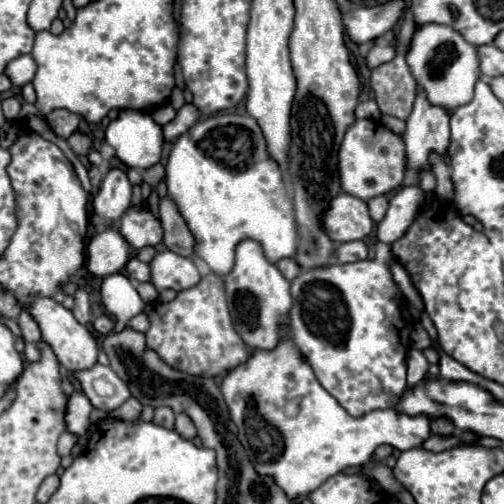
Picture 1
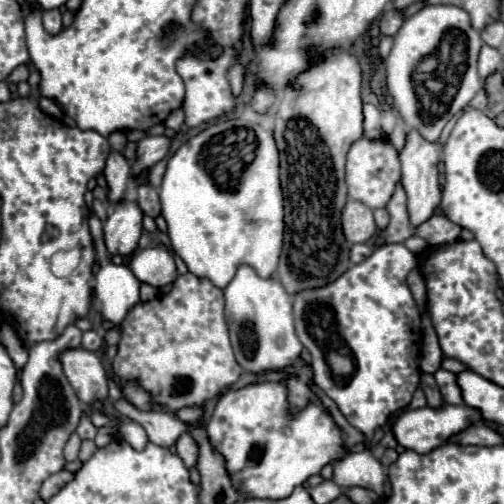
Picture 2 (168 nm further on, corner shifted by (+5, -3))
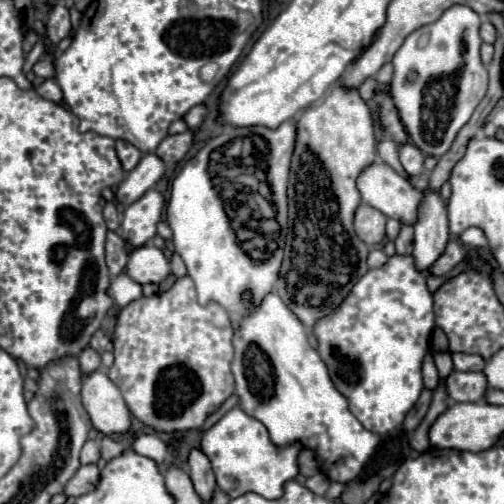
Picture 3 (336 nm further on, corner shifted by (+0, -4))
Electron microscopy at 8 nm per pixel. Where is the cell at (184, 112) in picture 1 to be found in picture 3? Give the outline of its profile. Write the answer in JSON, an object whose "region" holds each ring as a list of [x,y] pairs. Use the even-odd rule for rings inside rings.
{"region":[[[147,154],[141,158],[141,162],[125,176],[125,180],[119,184],[115,198],[123,204],[129,206],[135,200],[139,200],[149,188],[153,188],[159,178],[165,172],[165,164],[161,158],[157,158],[155,154]]]}

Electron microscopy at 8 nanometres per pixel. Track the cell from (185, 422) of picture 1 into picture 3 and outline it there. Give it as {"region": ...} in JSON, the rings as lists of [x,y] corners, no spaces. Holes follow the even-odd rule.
{"region":[[[193,450],[189,454],[189,476],[201,500],[211,502],[211,496],[215,494],[217,484],[215,484],[215,474],[211,470],[211,464],[201,450]]]}

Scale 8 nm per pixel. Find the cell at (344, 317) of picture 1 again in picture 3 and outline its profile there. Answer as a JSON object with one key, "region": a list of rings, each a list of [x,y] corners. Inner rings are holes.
{"region":[[[393,256],[379,270],[369,270],[345,298],[345,302],[313,328],[319,340],[319,354],[325,360],[337,390],[349,400],[353,416],[371,432],[387,436],[401,428],[407,412],[415,406],[421,390],[421,362],[429,350],[429,336],[435,326],[433,296],[427,290],[427,276],[415,268],[411,256]]]}

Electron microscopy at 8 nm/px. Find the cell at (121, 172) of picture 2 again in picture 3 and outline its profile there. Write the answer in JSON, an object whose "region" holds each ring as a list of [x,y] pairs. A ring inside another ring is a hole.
{"region":[[[125,140],[117,142],[117,156],[119,156],[125,172],[129,172],[131,168],[135,168],[135,164],[141,160],[141,152],[133,144],[129,144]]]}

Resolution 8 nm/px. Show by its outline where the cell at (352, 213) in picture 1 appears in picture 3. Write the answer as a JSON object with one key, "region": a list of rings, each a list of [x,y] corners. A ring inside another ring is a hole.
{"region":[[[361,204],[355,212],[355,232],[367,246],[375,246],[385,240],[385,222],[387,216],[369,204]]]}

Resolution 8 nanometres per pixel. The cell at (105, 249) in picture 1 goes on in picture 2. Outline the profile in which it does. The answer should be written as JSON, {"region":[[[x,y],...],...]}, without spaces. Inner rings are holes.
{"region":[[[116,203],[104,221],[104,243],[110,255],[132,255],[142,231],[142,211],[136,203]]]}

